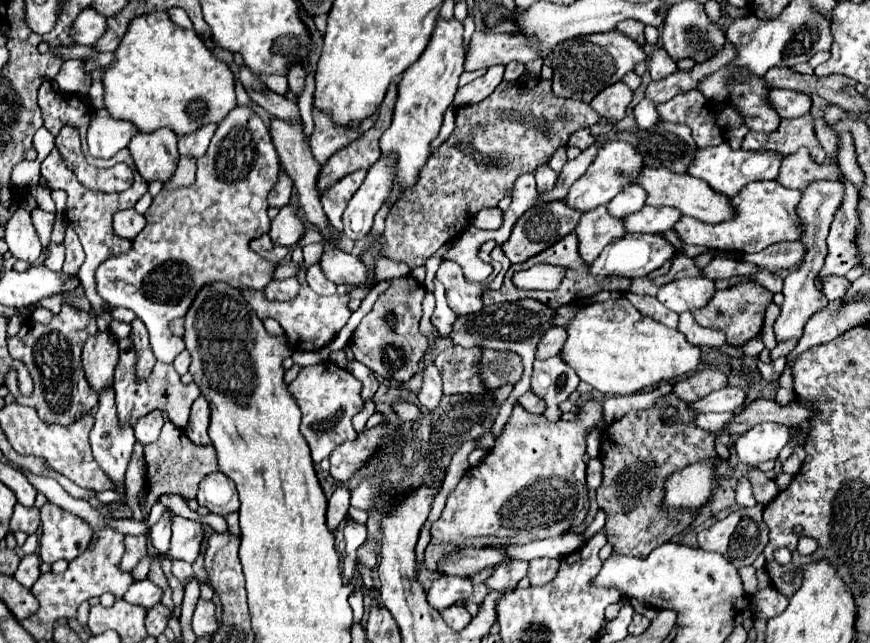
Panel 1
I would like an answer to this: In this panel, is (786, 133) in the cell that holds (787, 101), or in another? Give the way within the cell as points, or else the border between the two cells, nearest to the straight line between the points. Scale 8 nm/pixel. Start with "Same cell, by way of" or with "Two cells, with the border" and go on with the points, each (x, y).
Two cells, with the border (782, 119), (798, 118), (810, 113)

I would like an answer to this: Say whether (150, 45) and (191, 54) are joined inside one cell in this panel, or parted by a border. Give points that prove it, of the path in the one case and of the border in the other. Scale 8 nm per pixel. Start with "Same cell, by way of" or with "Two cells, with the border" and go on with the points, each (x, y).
Same cell, by way of (180, 60)

